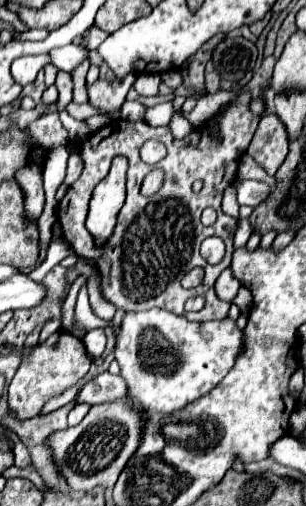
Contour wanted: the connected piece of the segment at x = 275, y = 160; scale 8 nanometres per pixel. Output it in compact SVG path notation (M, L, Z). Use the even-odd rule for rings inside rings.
M272 113L260 119L254 139L248 147L248 155L268 173L274 175L276 169L288 155L288 135L280 119Z

